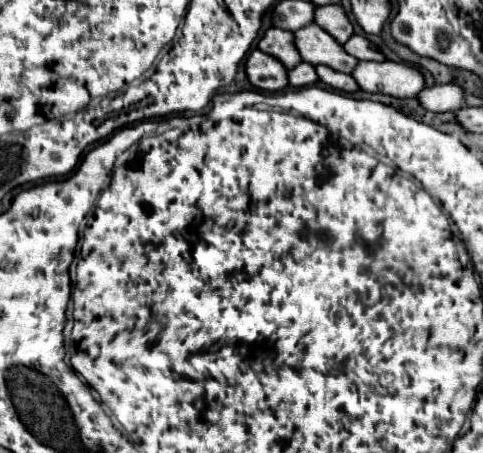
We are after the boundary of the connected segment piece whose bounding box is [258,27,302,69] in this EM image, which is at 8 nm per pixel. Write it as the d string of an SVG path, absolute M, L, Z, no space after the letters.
M272 27L264 33L264 37L258 43L258 49L262 49L268 55L274 55L276 59L280 59L288 69L296 67L298 63L302 63L302 57L294 45L294 33L286 31L286 29L278 29Z

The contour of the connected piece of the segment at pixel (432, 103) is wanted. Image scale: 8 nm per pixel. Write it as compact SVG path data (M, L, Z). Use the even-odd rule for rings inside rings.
M434 85L434 87L426 87L420 95L418 95L420 103L434 113L442 113L442 111L458 111L464 107L466 101L466 91L460 85Z

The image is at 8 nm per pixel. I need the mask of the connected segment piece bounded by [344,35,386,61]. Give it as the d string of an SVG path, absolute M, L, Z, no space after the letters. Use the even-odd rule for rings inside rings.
M352 35L350 41L344 43L344 49L350 55L358 57L358 59L366 59L366 61L386 61L386 57L378 49L374 49L372 43L366 37L362 37L362 35Z

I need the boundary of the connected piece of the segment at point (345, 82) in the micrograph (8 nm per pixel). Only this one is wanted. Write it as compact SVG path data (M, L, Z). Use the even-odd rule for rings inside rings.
M318 65L316 73L320 75L320 81L324 81L326 85L330 85L334 89L340 89L340 91L346 91L346 93L356 93L360 89L358 83L356 83L356 79L352 75L338 73L338 71L330 69L328 65Z

